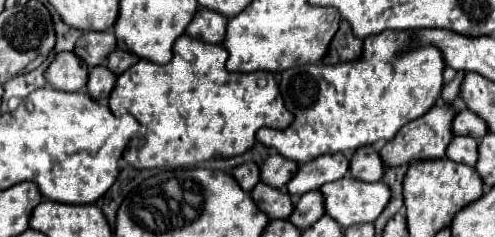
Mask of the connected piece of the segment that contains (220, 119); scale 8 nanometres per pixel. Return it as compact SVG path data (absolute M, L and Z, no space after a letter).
M184 34L176 40L174 56L168 64L160 66L150 60L138 60L138 64L116 78L108 106L112 114L120 118L122 126L138 126L138 136L134 136L134 140L130 140L128 148L124 150L124 160L130 166L138 170L182 168L206 162L210 158L238 156L254 146L256 132L260 128L286 128L292 124L294 118L282 102L272 72L228 72L224 66L226 60L228 52L220 44L206 44Z

